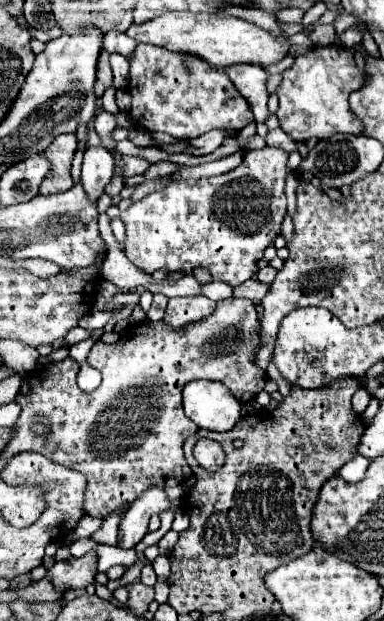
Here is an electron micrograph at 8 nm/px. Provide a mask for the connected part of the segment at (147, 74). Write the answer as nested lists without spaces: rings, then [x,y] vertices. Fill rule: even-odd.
[[[138,45],[130,65],[128,89],[132,95],[130,115],[134,123],[150,133],[164,131],[172,137],[194,139],[216,127],[244,129],[252,117],[246,99],[234,89],[226,73],[212,71],[206,61],[194,55],[172,53],[156,45]],[[202,69],[202,73],[198,73]],[[218,99],[218,103],[214,103]],[[222,111],[222,113],[214,113]]]

